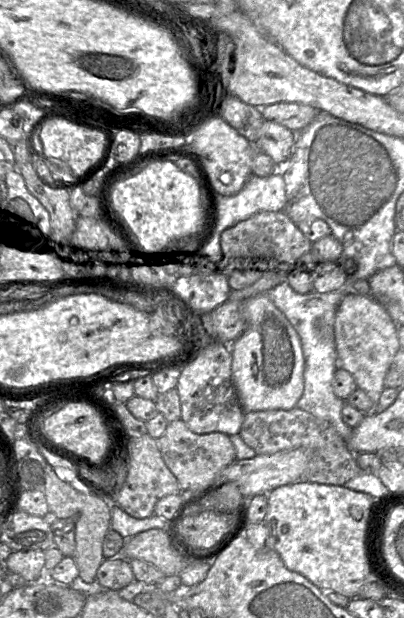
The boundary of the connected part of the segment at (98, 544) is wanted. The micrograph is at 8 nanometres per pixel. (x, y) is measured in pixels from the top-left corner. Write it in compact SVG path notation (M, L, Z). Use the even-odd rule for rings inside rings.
M47 463L43 493L48 510L59 519L70 519L75 524L75 550L73 560L78 568L80 585L90 585L96 579L96 572L103 561L102 544L110 529L111 495L96 488L85 488L90 493L82 493L70 484L58 478L53 468Z

